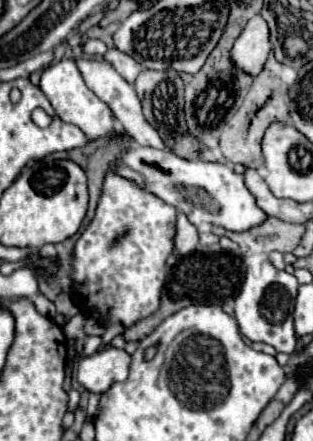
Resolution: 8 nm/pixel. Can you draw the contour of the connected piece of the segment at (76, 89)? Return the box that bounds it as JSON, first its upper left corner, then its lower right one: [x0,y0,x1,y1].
[40,67,114,143]

